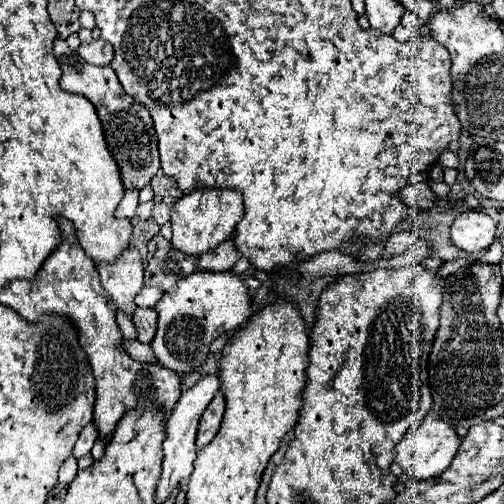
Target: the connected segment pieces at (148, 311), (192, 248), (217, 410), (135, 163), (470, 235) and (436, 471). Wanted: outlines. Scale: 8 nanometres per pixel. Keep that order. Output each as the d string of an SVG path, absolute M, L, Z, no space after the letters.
M136 308L132 322L138 330L138 340L140 342L152 342L156 334L156 310L154 308Z
M198 188L194 192L188 192L172 206L172 218L170 218L172 230L174 230L172 244L176 250L184 254L200 256L200 254L212 252L222 240L230 238L242 214L244 214L244 206L242 206L242 194L238 190Z
M218 392L200 418L200 428L198 428L198 436L196 436L198 448L204 448L216 436L220 422L222 422L222 414L224 414L224 396Z
M62 42L62 46L64 46L62 50L54 52L56 60L62 68L60 88L66 92L82 94L94 104L94 108L100 116L100 122L102 122L102 130L104 130L104 138L108 142L108 150L120 168L124 190L144 188L146 184L150 184L154 174L160 170L158 138L156 138L154 122L152 122L148 110L124 92L122 84L116 78L116 72L110 66L86 64L86 60L82 60L74 50L70 50L68 44Z
M466 210L452 222L450 238L464 252L482 252L496 240L496 224L480 210Z
M430 410L426 414L426 418L416 428L408 430L406 436L398 442L396 462L412 478L434 478L434 476L440 476L450 466L458 448L460 448L460 436L458 436L456 428L446 424L438 410Z

